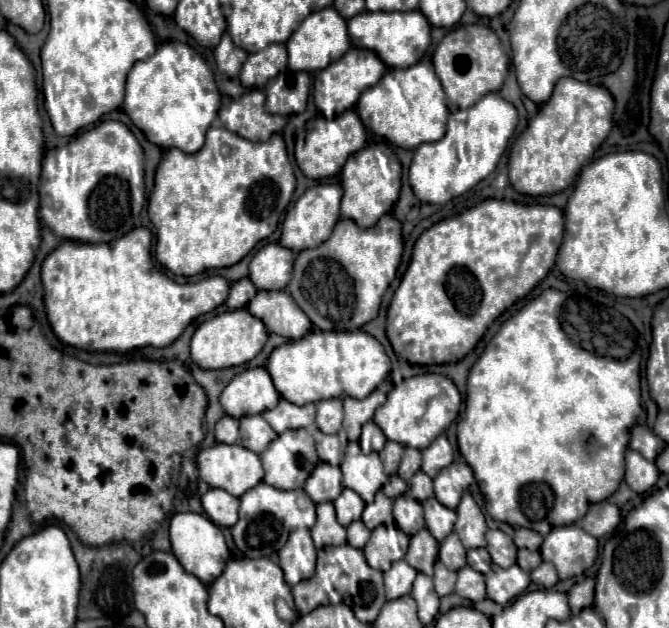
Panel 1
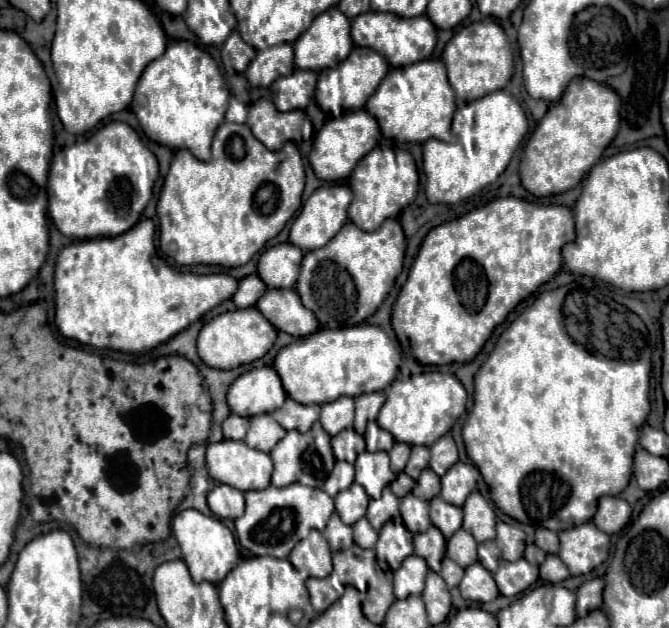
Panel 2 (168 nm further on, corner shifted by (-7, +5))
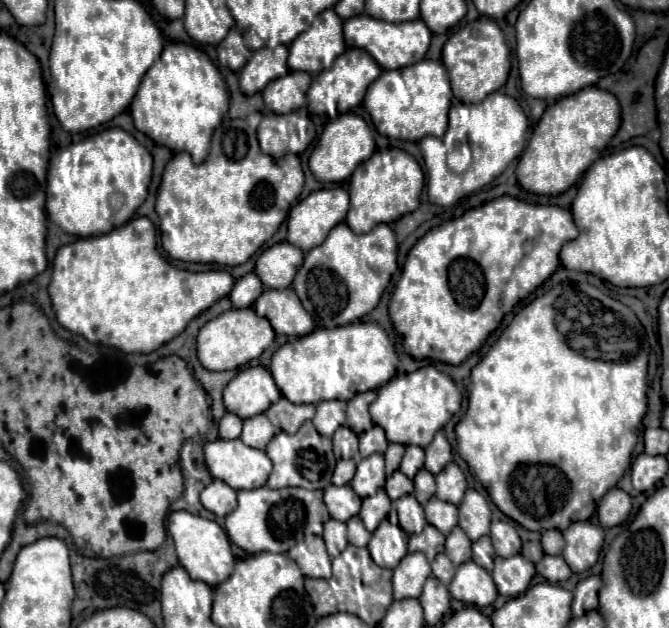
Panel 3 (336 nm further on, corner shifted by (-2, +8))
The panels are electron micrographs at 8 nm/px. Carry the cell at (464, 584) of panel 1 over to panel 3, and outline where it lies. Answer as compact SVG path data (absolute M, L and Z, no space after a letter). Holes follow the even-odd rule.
M468 560L458 566L456 576L450 584L450 594L456 600L484 608L496 600L498 590L496 590L492 576L484 568Z

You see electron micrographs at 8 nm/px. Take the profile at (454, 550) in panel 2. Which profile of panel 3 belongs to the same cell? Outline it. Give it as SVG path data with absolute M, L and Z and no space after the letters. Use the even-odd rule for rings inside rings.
M456 526L448 536L446 536L446 556L456 564L460 566L462 562L468 562L470 556L472 556L472 550L470 550L472 542L470 538L464 534L464 530L460 530L460 526Z

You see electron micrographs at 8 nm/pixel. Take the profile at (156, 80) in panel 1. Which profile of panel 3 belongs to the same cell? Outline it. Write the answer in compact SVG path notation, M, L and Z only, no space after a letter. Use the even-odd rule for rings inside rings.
M170 42L160 60L142 78L130 104L130 114L134 126L150 140L174 152L188 152L200 164L208 156L212 132L228 112L228 100L226 82L208 54L184 42Z

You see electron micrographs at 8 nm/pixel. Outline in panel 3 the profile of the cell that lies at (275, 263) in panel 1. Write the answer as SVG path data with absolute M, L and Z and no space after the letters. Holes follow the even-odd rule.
M280 242L270 246L256 260L256 274L264 282L266 288L282 290L288 288L300 270L304 260L304 252L288 242Z

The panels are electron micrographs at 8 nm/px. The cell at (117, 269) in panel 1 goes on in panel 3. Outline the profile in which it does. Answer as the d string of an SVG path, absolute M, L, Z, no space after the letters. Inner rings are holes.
M132 218L124 226L96 236L80 238L56 252L50 278L50 298L58 322L94 344L104 344L126 354L150 354L184 332L188 322L230 294L234 278L226 270L188 272L166 262L156 248L156 228L148 218Z

